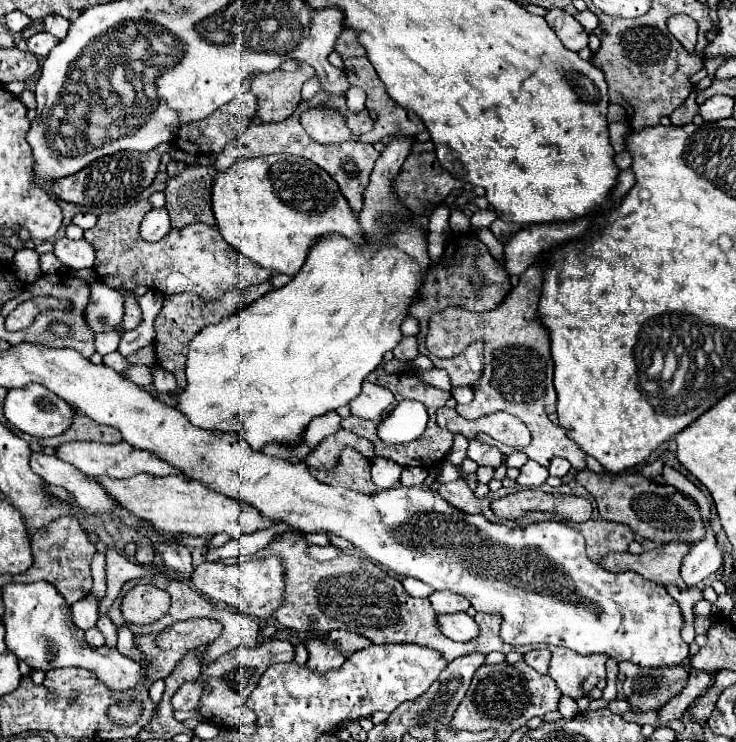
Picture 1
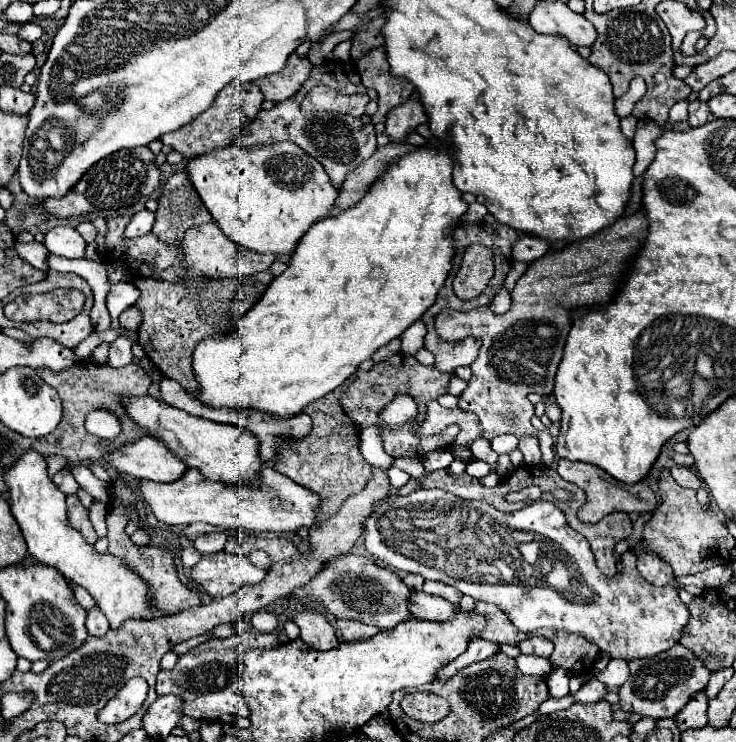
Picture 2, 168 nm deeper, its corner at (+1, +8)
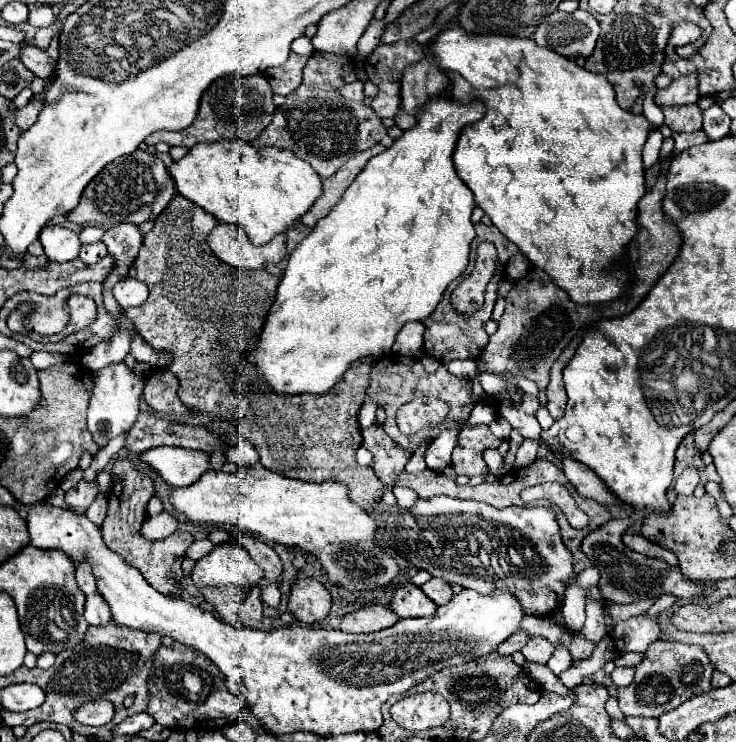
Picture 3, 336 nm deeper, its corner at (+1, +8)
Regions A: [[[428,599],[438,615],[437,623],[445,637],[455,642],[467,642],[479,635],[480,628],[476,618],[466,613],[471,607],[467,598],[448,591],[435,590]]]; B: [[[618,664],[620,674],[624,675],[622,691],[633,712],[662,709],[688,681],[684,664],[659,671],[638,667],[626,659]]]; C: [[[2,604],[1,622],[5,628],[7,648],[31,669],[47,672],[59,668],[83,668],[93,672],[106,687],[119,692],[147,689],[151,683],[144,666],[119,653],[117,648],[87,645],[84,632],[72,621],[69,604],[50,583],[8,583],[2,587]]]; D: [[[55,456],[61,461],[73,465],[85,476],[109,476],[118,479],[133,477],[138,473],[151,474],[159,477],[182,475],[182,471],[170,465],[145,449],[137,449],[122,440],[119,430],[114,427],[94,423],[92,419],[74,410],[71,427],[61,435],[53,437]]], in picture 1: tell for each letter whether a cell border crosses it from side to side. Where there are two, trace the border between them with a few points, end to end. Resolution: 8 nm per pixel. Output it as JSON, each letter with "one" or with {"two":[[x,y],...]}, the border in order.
{"A":{"two":[[465,612],[459,611],[438,616]]},"B":"one","C":"one","D":{"two":[[121,441],[104,443],[91,440],[68,440],[57,447]]}}

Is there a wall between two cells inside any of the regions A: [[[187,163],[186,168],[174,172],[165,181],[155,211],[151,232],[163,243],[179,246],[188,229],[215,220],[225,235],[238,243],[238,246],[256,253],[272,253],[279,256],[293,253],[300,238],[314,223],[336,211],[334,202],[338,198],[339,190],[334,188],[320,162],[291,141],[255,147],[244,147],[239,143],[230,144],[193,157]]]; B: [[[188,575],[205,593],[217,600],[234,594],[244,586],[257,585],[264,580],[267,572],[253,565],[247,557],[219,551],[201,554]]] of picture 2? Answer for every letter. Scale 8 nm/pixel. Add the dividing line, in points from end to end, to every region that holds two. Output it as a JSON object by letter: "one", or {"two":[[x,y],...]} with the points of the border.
{"A":{"two":[[185,169],[193,189],[213,219]]},"B":"one"}

